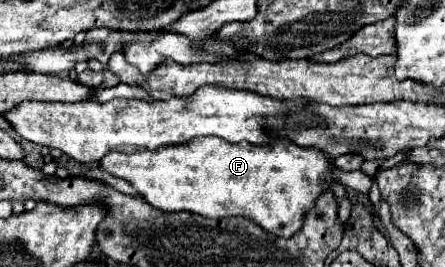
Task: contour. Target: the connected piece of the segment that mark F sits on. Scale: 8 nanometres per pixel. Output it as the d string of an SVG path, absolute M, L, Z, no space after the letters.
M195 137L195 141L187 141L183 145L167 145L155 151L139 151L139 153L107 153L99 167L113 177L125 179L133 185L133 189L155 209L161 211L189 211L209 219L223 217L247 217L261 225L265 231L277 237L291 237L303 225L305 211L311 209L315 199L329 189L329 183L335 181L329 175L331 159L325 157L319 149L303 149L287 139L275 139L267 145L251 145L251 143L227 143L219 137Z

